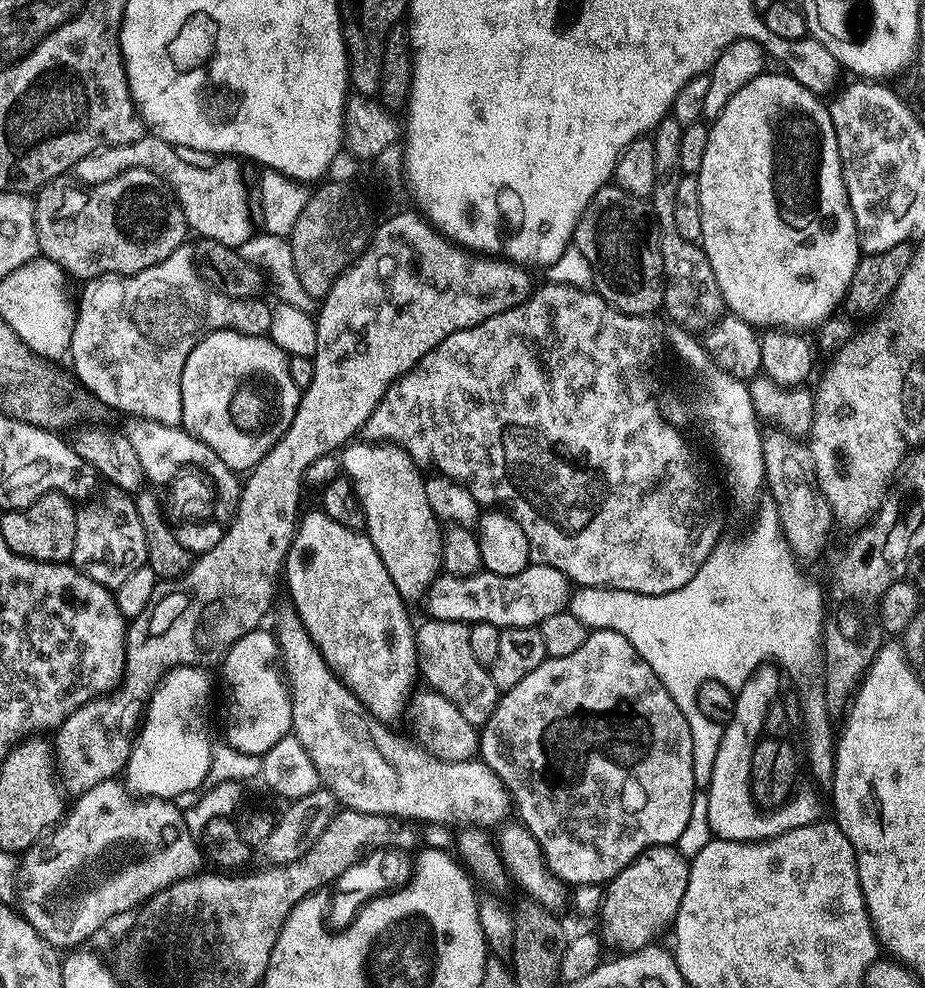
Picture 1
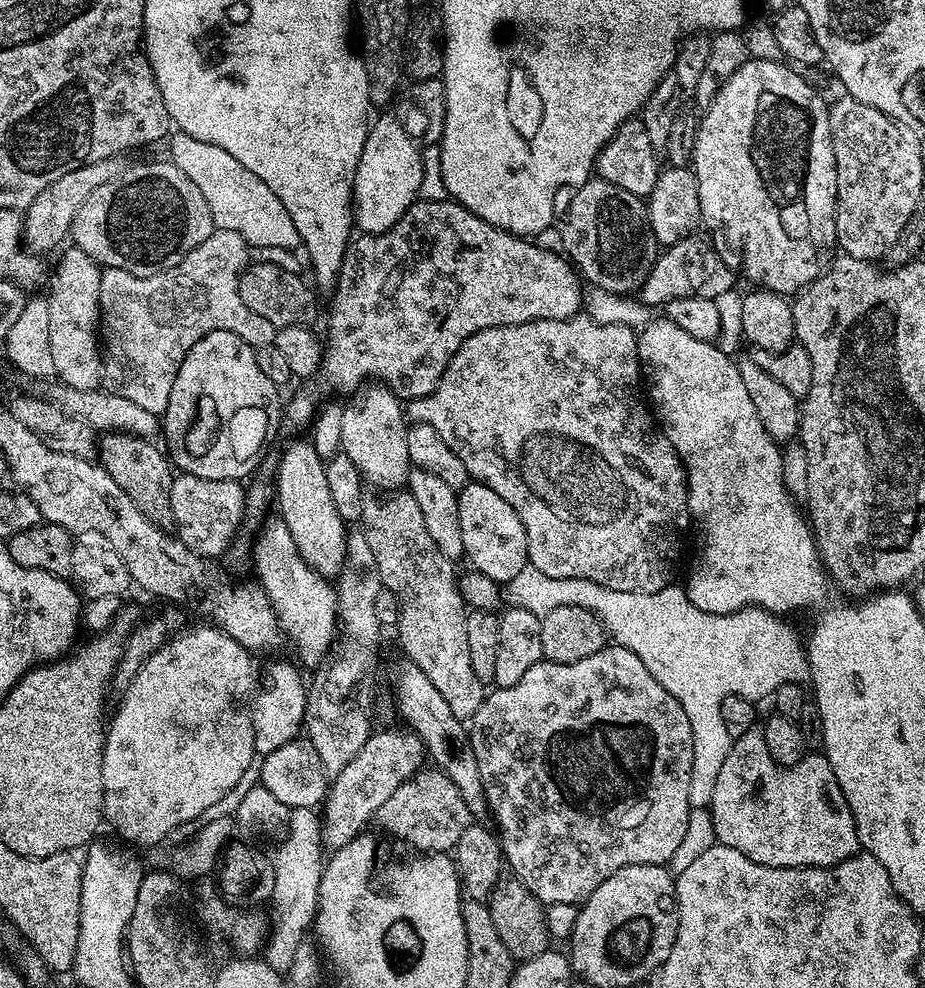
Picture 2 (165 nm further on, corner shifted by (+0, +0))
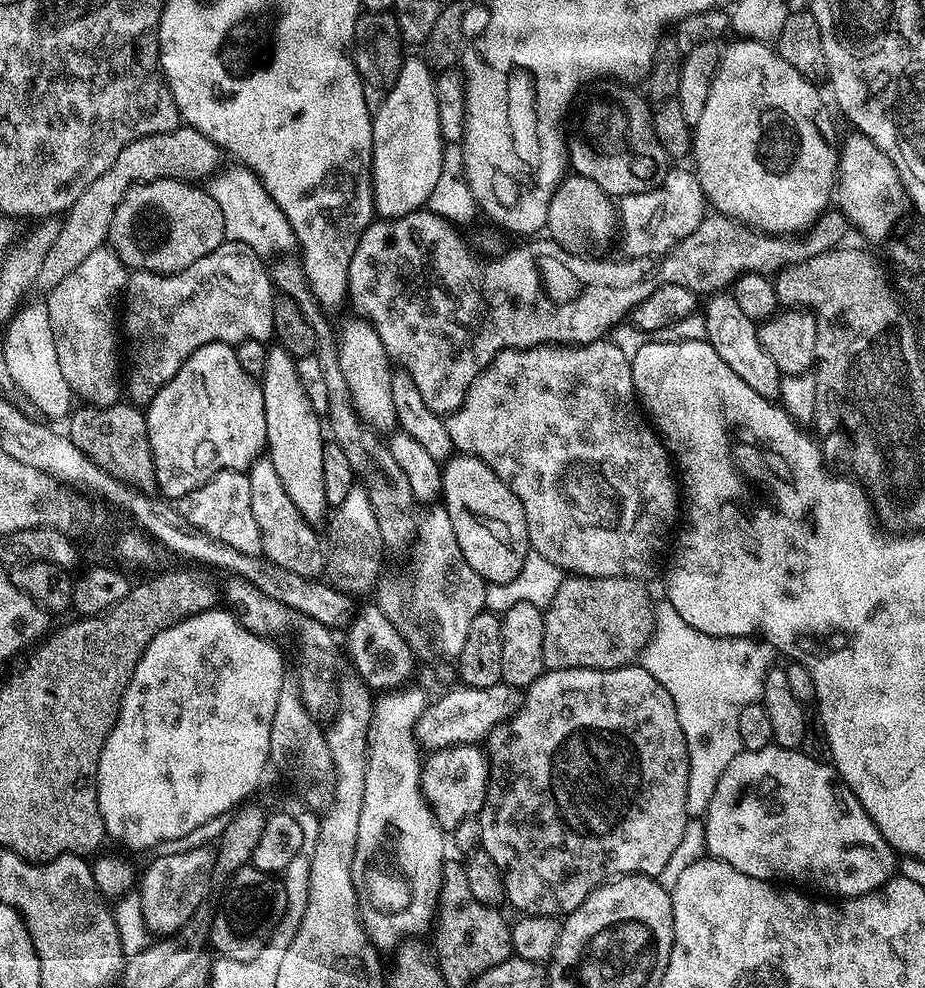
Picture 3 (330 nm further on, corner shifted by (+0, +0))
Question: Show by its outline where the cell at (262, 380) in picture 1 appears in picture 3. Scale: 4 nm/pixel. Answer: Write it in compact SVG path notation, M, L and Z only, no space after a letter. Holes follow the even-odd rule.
M217 342L194 350L178 374L174 374L174 378L170 378L170 382L166 382L147 404L146 415L156 486L161 493L164 491L173 498L202 486L215 472L247 469L265 451L268 443L264 395L259 379L242 368L237 349L231 344Z

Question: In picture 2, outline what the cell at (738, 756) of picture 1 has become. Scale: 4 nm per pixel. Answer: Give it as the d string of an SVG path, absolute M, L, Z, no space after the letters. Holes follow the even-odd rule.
M759 727L735 737L726 763L718 773L714 798L710 805L716 839L734 850L742 850L746 858L762 866L775 868L833 868L838 862L861 851L854 814L834 778L834 770L826 758L805 758L784 768L770 758L766 738Z

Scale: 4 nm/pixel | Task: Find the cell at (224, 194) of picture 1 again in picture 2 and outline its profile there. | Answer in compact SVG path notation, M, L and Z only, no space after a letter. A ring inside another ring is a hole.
M112 158L95 160L62 174L58 182L50 182L50 186L46 186L46 190L42 190L42 194L38 194L38 198L34 198L34 202L30 202L30 206L23 213L23 247L32 254L52 251L55 253L69 239L72 220L82 202L86 202L86 198L90 198L90 194L94 194L98 186L117 179L116 163L117 161Z

